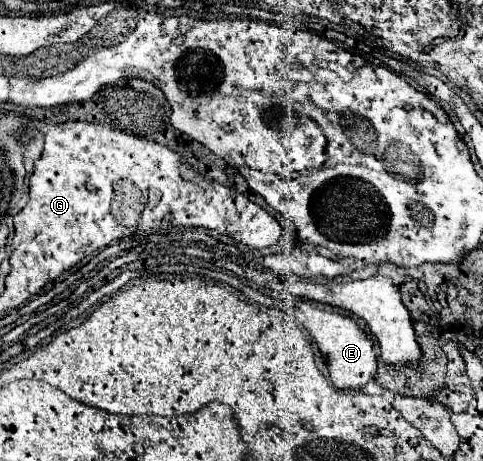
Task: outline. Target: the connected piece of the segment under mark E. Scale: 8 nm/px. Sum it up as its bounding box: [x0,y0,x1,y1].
[312,306,376,390]

